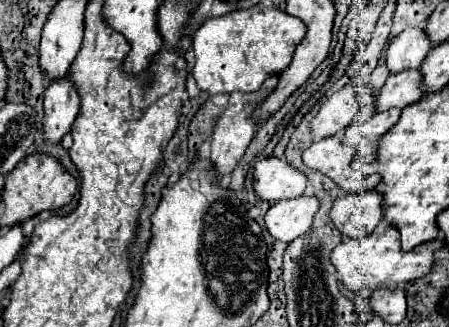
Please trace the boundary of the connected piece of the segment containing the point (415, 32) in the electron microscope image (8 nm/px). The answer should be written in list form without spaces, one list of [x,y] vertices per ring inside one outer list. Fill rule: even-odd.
[[[405,29],[387,47],[387,69],[389,73],[401,73],[407,69],[419,69],[427,57],[431,43],[419,29]]]

